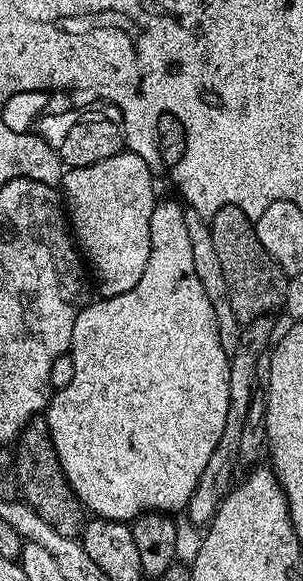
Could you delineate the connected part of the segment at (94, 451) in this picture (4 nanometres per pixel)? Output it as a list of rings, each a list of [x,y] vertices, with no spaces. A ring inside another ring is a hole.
[[[177,198],[158,199],[154,203],[151,210],[151,254],[147,258],[146,268],[143,269],[143,278],[139,278],[139,282],[135,282],[135,286],[127,290],[127,294],[97,298],[94,304],[92,301],[82,308],[81,313],[75,318],[71,345],[74,377],[67,386],[52,393],[49,407],[43,416],[44,423],[49,425],[55,454],[63,466],[63,474],[71,490],[94,517],[102,520],[132,522],[144,512],[173,514],[176,513],[176,508],[184,509],[199,482],[199,474],[203,474],[203,466],[207,466],[211,453],[215,451],[215,445],[223,435],[223,422],[227,422],[230,353],[225,352],[223,342],[219,342],[219,330],[211,298],[207,298],[207,290],[203,290],[203,282],[199,282],[199,274],[195,274],[191,234],[187,234],[186,211],[186,205]]]

